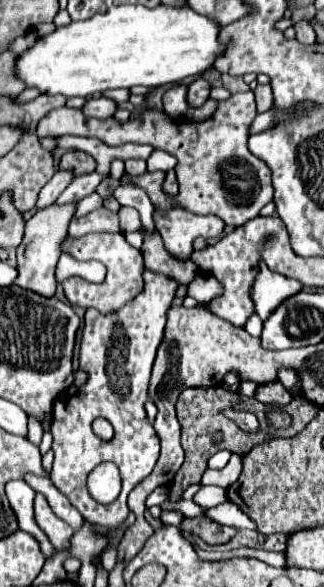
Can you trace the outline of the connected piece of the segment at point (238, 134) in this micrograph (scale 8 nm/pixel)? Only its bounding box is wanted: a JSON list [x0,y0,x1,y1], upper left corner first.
[36,94,272,226]

